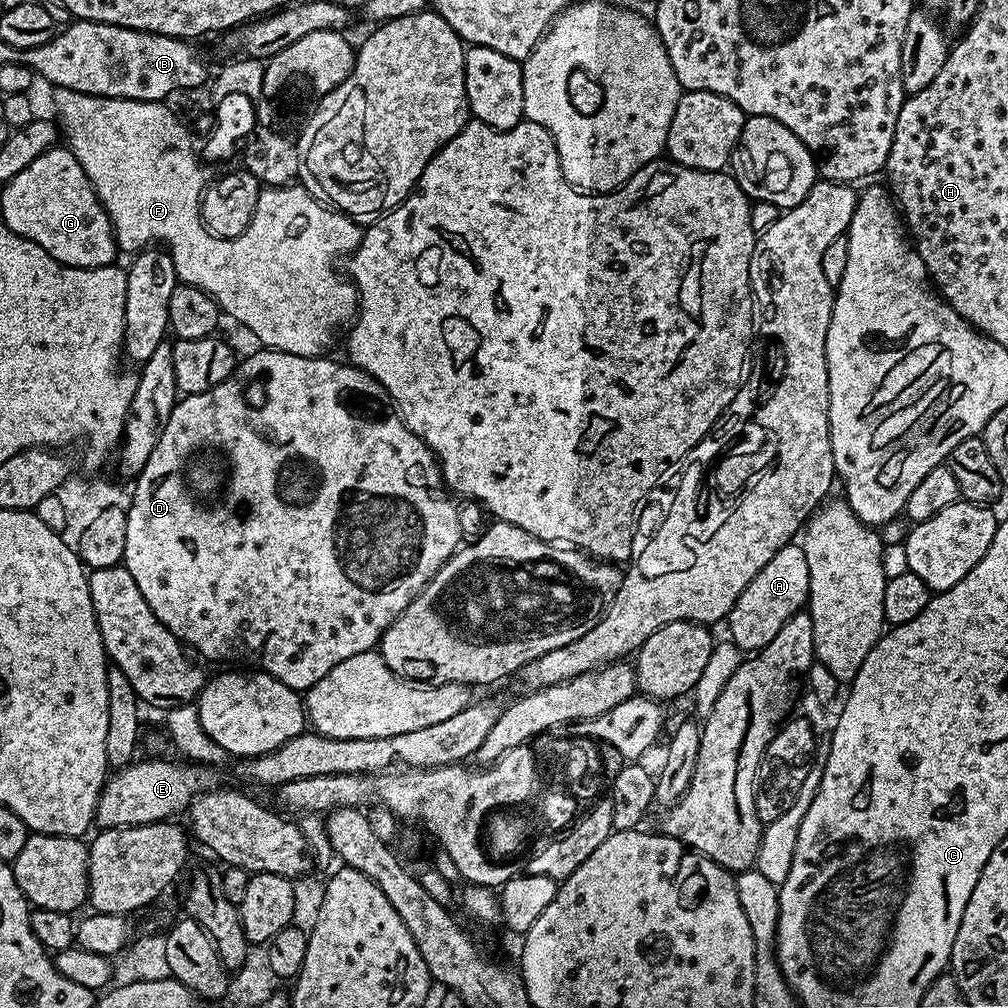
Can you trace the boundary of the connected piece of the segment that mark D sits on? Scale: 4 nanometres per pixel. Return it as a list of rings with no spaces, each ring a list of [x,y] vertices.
[[[271,350],[259,351],[253,356],[246,357],[245,360],[243,357],[237,363],[235,370],[222,382],[218,382],[218,386],[198,394],[184,394],[177,399],[169,422],[162,430],[158,444],[150,454],[144,468],[135,477],[136,488],[131,489],[132,505],[127,510],[128,521],[126,522],[126,542],[122,567],[130,570],[130,578],[134,578],[134,582],[138,582],[138,590],[142,590],[142,598],[146,598],[150,610],[154,610],[156,617],[172,631],[177,640],[183,642],[189,649],[197,648],[202,655],[209,656],[212,660],[245,660],[248,663],[245,665],[255,666],[259,671],[272,675],[278,682],[284,683],[296,693],[304,694],[322,678],[326,678],[326,674],[330,674],[330,670],[334,670],[334,666],[338,666],[338,662],[346,662],[346,658],[354,658],[354,654],[373,651],[379,645],[380,635],[398,619],[402,610],[406,610],[406,606],[410,606],[410,602],[426,587],[430,578],[434,578],[434,574],[438,574],[441,566],[452,557],[457,548],[461,547],[460,512],[456,509],[455,502],[457,503],[457,501],[450,495],[449,489],[440,475],[440,463],[437,462],[436,455],[428,449],[426,442],[422,442],[422,438],[418,438],[418,434],[414,434],[401,422],[400,415],[396,411],[391,407],[347,408],[344,405],[344,396],[350,395],[351,392],[364,392],[367,390],[368,384],[370,385],[369,377],[359,368],[348,362],[339,364],[336,360],[324,360],[328,358],[320,356],[295,356]]]

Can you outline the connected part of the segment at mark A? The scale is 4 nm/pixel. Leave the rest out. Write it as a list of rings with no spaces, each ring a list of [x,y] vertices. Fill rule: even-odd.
[[[793,542],[782,546],[758,574],[754,574],[754,582],[742,590],[738,602],[726,617],[727,635],[748,654],[755,654],[772,641],[774,634],[786,626],[786,622],[795,612],[801,611],[808,602],[810,586],[810,570],[806,566],[806,554],[799,543]]]

